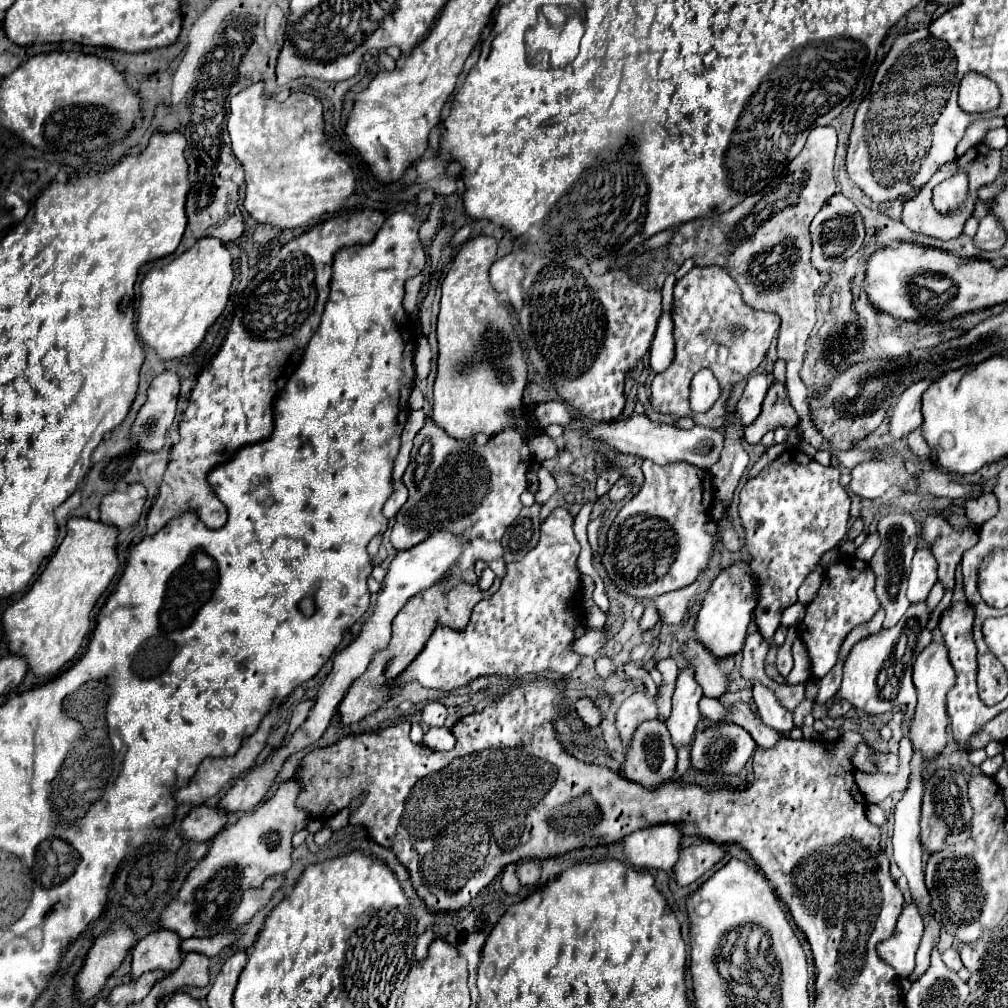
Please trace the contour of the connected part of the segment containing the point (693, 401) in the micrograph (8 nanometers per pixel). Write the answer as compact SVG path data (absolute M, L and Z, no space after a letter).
M700 371L694 379L692 379L692 389L690 389L690 407L696 413L704 413L712 407L712 403L716 403L716 399L720 397L720 385L716 381L716 377L712 375L712 371Z

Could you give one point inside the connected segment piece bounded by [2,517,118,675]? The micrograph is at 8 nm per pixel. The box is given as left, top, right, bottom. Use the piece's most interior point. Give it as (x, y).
(47, 625)

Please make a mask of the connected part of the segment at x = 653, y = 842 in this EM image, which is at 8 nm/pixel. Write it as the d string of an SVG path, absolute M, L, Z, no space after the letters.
M652 825L628 835L622 841L622 851L634 867L662 869L670 873L678 861L680 841L682 835L674 825Z

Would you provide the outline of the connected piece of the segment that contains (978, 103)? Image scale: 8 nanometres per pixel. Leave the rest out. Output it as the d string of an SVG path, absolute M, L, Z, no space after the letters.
M972 71L970 75L964 75L964 79L960 83L958 103L964 111L986 113L1000 103L1000 91L998 91L996 83L992 83L992 79Z

